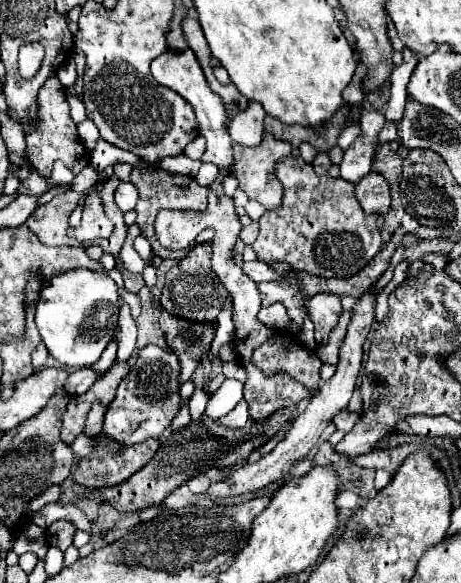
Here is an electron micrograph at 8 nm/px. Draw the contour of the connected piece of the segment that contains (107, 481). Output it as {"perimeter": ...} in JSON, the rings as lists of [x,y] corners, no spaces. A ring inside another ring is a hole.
{"perimeter":[[[143,441],[133,447],[125,447],[121,455],[109,453],[105,447],[95,447],[89,459],[79,459],[73,479],[91,489],[111,487],[127,481],[133,473],[145,467],[157,453],[159,441]]]}

